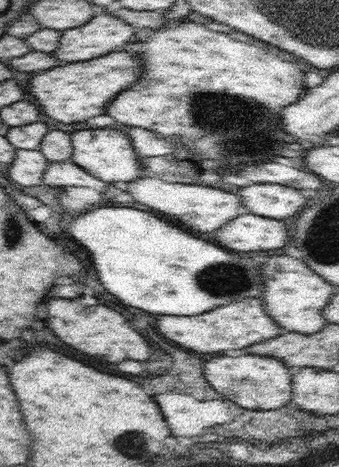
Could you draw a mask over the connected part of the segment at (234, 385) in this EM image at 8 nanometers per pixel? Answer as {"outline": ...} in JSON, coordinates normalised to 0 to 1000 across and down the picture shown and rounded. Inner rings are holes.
{"outline":[[[717,758],[676,764],[637,760],[605,773],[599,786],[605,814],[637,835],[658,857],[678,857],[729,878],[811,878],[853,867],[861,837],[864,792],[835,782],[820,767]]]}

